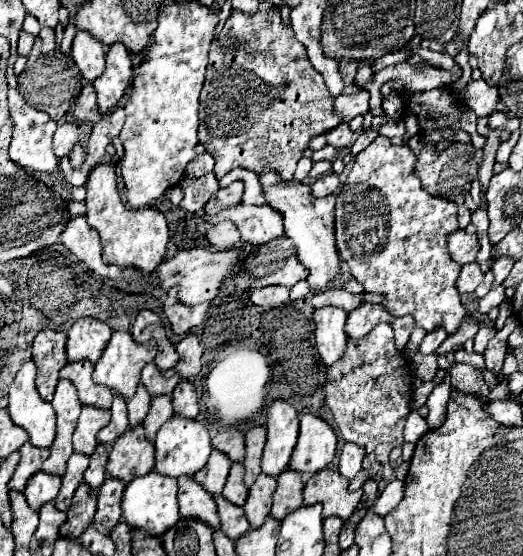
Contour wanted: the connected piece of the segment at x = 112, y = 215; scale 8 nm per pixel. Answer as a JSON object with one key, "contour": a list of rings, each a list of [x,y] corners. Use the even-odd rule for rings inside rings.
{"contour":[[[98,165],[86,183],[86,219],[92,229],[98,231],[102,241],[102,259],[108,265],[118,265],[122,269],[136,269],[142,275],[150,275],[164,261],[168,243],[168,225],[160,211],[148,207],[140,211],[126,209],[116,187],[116,173],[112,165]]]}

